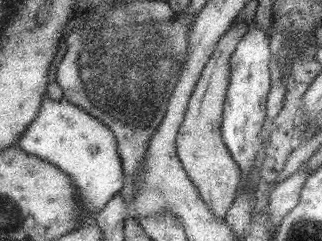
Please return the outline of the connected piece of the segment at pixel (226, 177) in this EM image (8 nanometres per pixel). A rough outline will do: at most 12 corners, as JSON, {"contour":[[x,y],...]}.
{"contour":[[253,20],[220,36],[175,138],[181,167],[216,219],[240,169],[220,130],[228,58]]}

